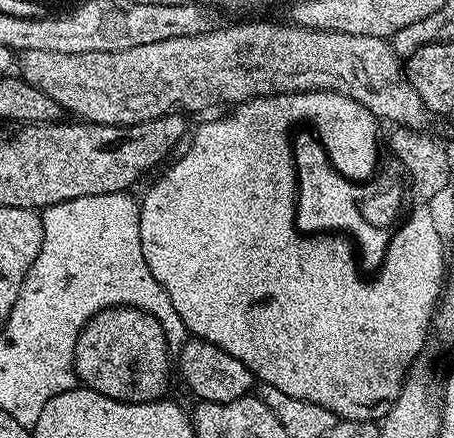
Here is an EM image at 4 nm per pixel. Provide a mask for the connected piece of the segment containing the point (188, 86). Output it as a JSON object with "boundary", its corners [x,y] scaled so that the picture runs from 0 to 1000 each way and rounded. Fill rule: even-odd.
{"boundary":[[[531,50],[522,59],[500,59],[489,66],[476,64],[436,78],[434,82],[381,82],[381,91],[346,91],[337,100],[311,100],[302,110],[275,110],[275,119],[178,119],[176,123],[145,123],[143,119],[81,119],[79,114],[48,116],[44,137],[37,142],[37,160],[53,187],[66,196],[77,196],[99,219],[108,219],[128,242],[137,242],[141,253],[161,258],[176,272],[209,281],[211,288],[291,288],[311,283],[328,274],[346,274],[366,260],[388,256],[414,256],[412,251],[447,251],[454,242],[474,242],[480,233],[509,233],[524,237],[546,233],[559,224],[590,224],[597,215],[656,215],[672,205],[722,205],[742,210],[751,219],[769,219],[769,228],[786,228],[806,251],[830,274],[844,269],[852,279],[870,279],[872,290],[901,297],[932,297],[938,290],[945,253],[919,219],[910,192],[901,192],[892,167],[890,144],[872,123],[861,116],[861,98],[855,89],[833,87],[830,82],[778,82],[769,73],[733,73],[731,68],[692,68],[670,59],[652,59],[623,50]]]}

